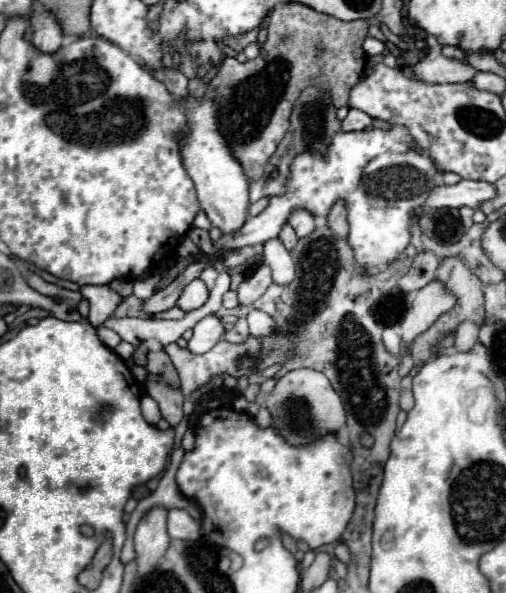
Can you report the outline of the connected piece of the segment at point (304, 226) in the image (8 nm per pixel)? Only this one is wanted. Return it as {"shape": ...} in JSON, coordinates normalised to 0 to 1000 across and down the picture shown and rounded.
{"shape":[[[581,354],[569,368],[569,374],[581,381],[585,395],[593,401],[609,398],[617,388],[621,388],[621,364],[609,358],[609,354]]]}

